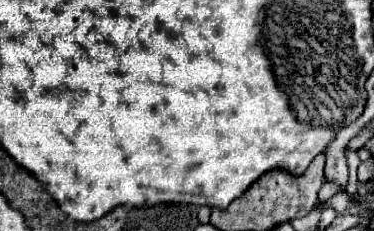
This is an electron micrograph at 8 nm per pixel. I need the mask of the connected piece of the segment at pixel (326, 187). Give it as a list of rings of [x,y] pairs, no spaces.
[[[326,181],[326,183],[320,187],[320,191],[318,191],[318,201],[320,201],[320,203],[326,203],[326,201],[328,201],[328,199],[332,199],[332,195],[336,195],[338,191],[340,191],[338,183]]]

